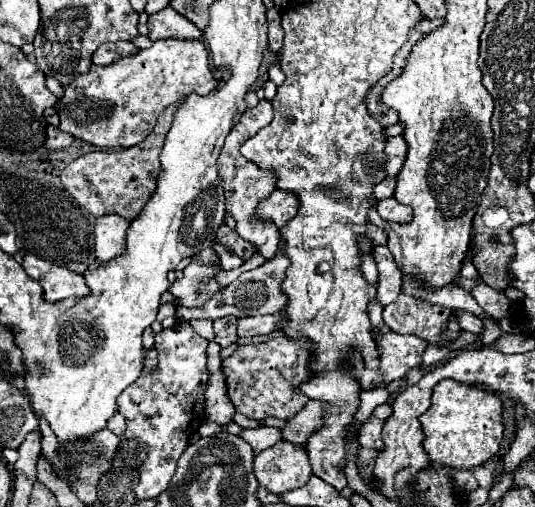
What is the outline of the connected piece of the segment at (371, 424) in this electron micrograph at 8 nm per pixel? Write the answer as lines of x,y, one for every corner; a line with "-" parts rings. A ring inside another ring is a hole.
370,416
370,418
358,428
358,442
360,442
360,446
380,450
380,448
382,448
382,438
380,438
382,426
384,426
382,420

